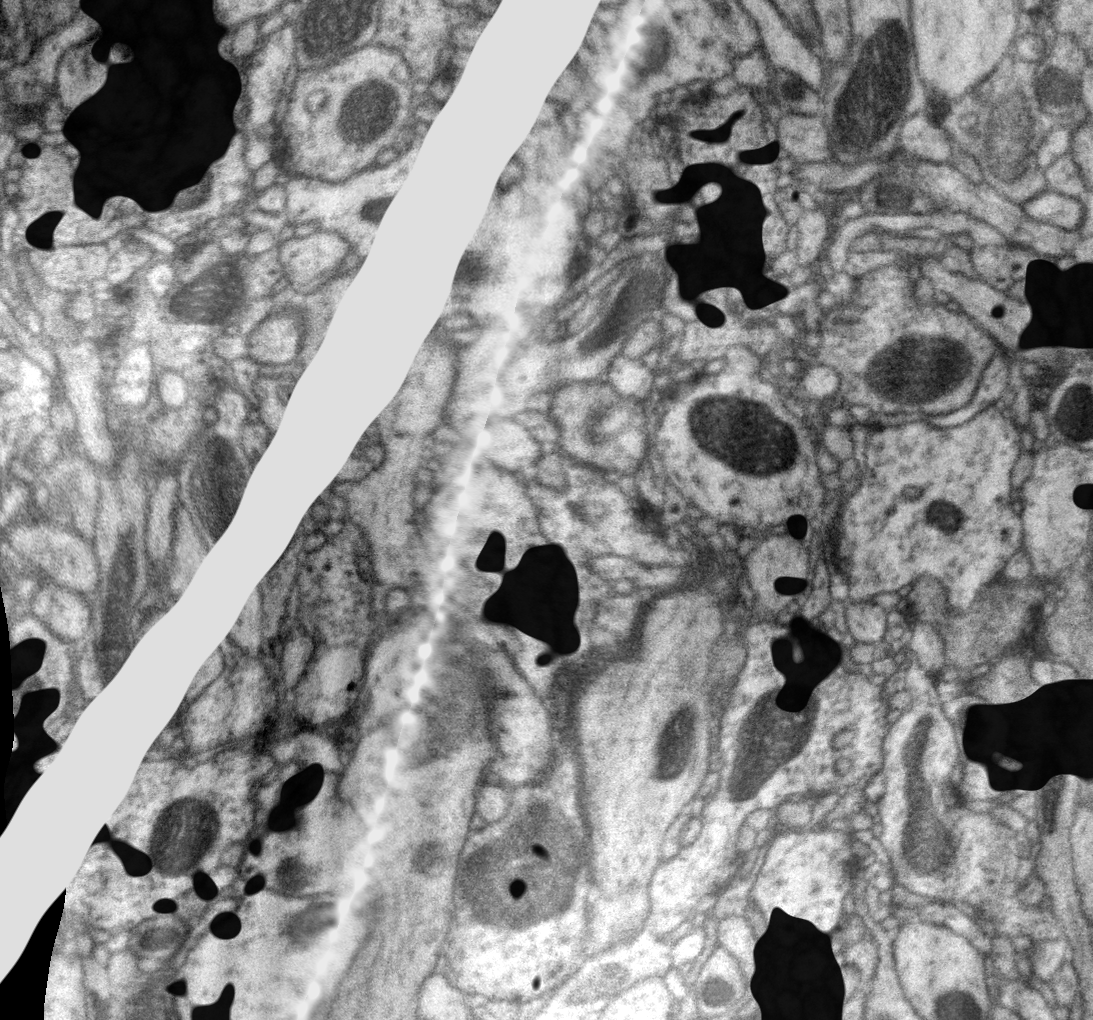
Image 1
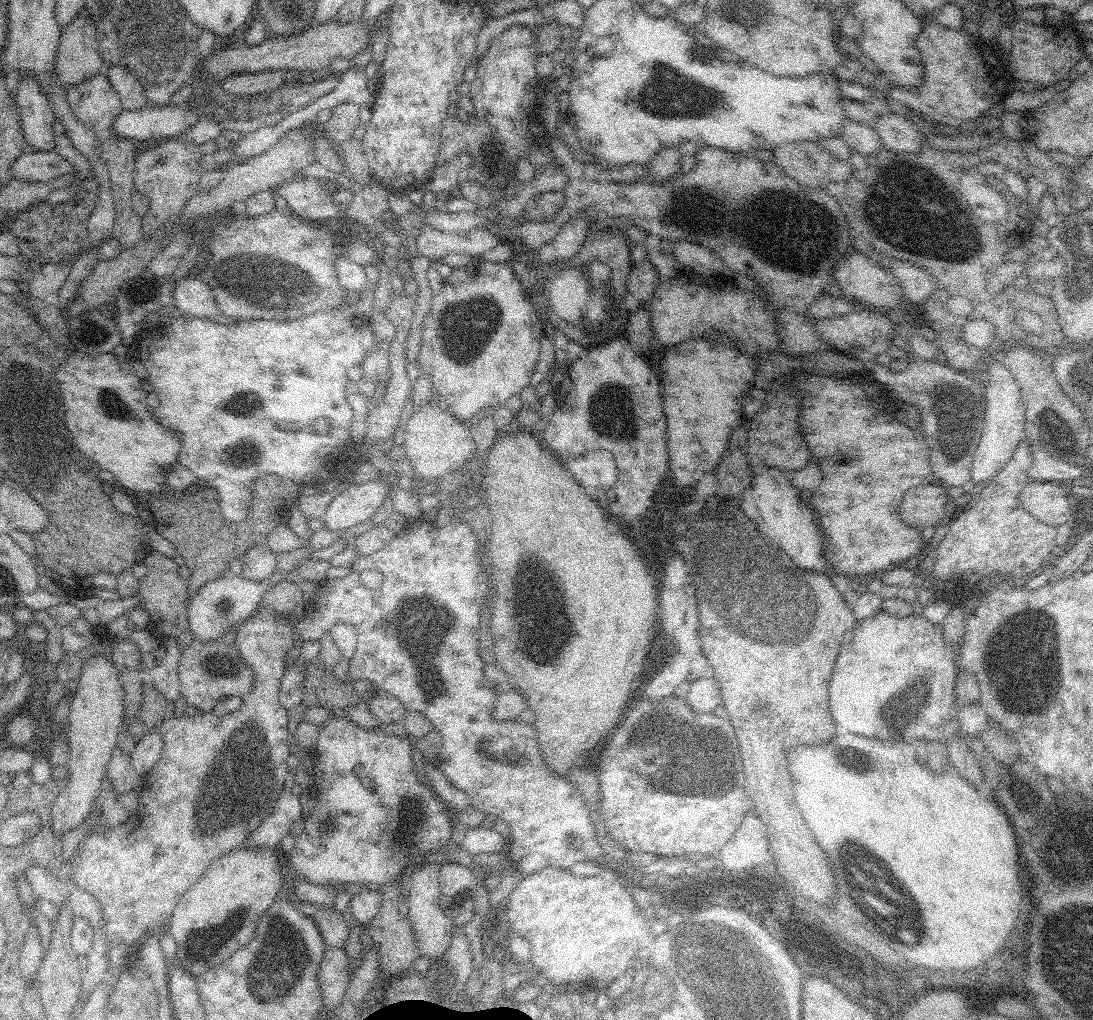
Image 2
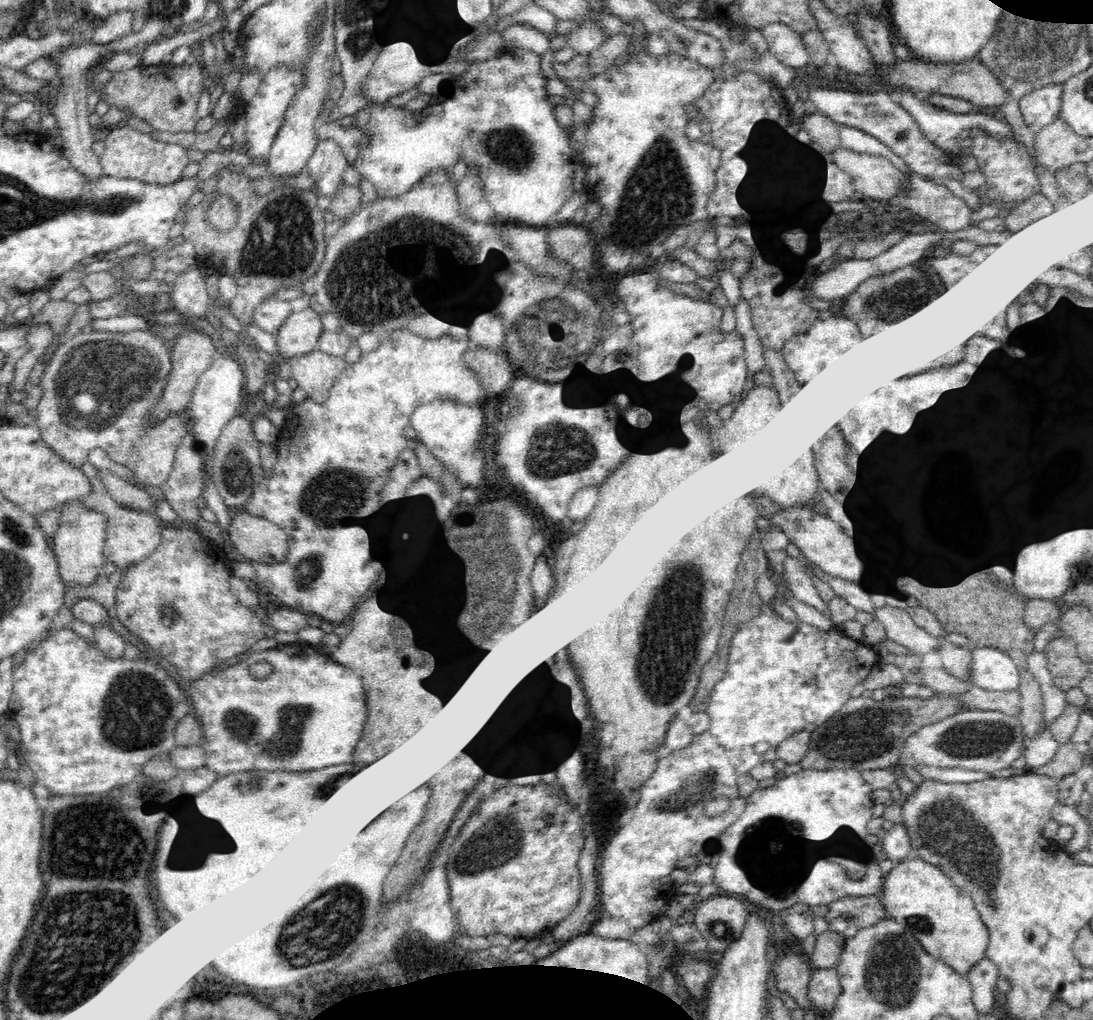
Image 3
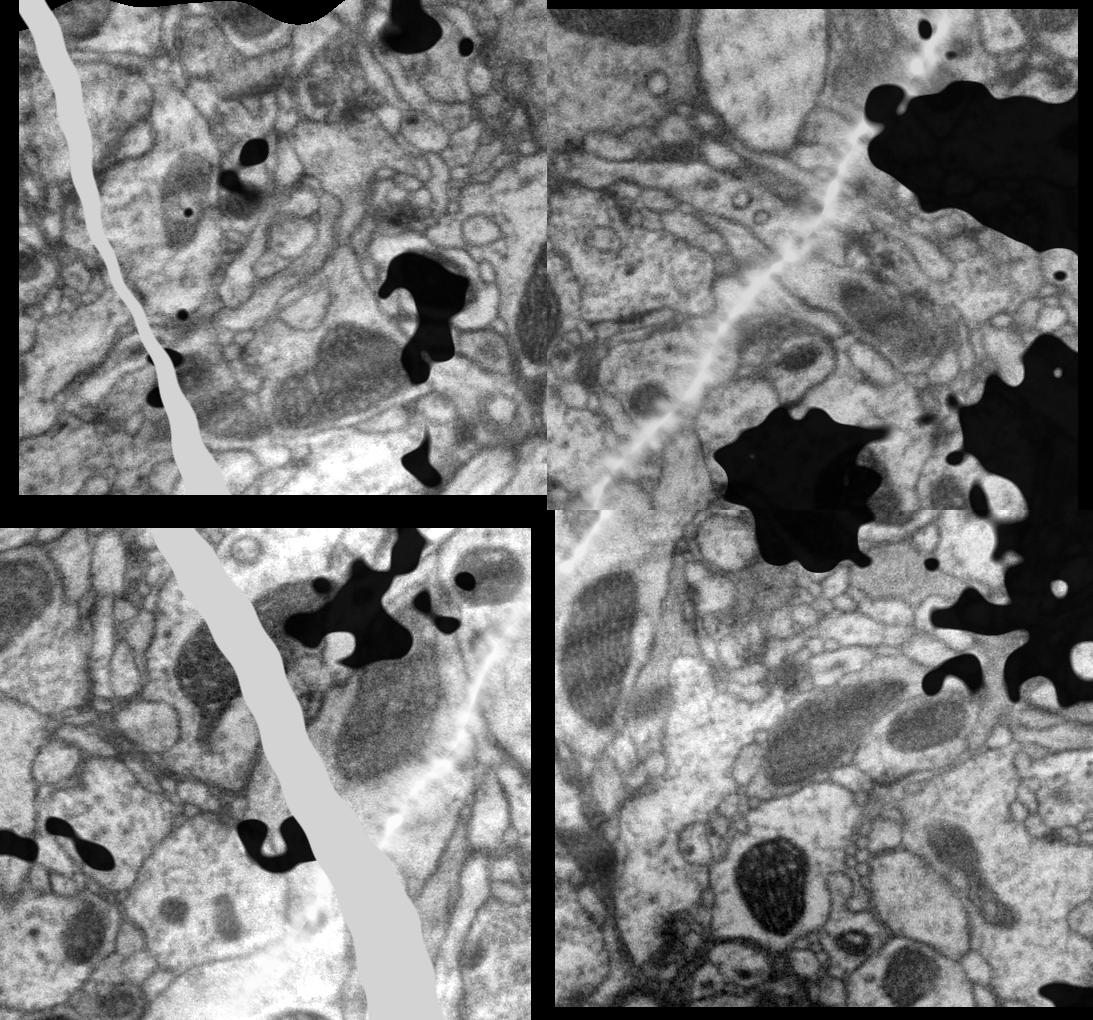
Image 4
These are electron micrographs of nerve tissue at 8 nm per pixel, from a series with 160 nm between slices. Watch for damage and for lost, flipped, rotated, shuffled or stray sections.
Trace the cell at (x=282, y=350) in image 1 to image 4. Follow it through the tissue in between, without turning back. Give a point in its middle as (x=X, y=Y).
(x=234, y=471)

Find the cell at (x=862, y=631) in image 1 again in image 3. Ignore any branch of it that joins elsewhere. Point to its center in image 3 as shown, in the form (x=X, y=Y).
(x=819, y=539)

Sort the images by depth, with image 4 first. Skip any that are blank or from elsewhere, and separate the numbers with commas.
4, 3, 2, 1

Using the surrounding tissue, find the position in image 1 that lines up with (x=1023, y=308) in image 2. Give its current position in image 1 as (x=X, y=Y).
(x=133, y=362)

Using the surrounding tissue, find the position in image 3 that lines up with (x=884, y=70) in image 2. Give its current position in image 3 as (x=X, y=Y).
(x=302, y=98)

